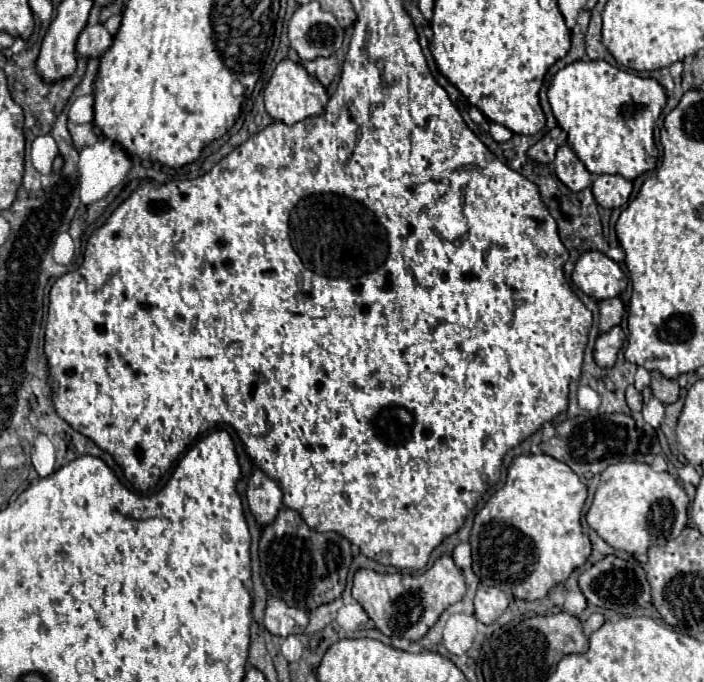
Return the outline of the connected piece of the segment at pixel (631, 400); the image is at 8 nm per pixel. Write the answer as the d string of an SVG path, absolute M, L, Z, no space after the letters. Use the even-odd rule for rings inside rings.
M627 386L627 392L625 392L625 398L627 398L627 404L633 412L641 412L643 408L643 398L641 398L641 392L635 388L635 386Z

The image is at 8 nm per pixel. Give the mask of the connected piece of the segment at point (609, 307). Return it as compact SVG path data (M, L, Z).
M607 298L599 302L599 310L601 310L601 320L599 320L599 328L601 332L607 332L609 328L621 324L623 318L623 302L619 298Z

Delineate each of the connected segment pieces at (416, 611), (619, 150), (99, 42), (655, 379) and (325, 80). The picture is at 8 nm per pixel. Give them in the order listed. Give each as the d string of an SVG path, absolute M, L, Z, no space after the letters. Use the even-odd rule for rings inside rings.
M441 554L431 568L415 576L409 572L379 574L365 568L357 568L353 574L353 598L363 606L377 630L381 630L385 636L399 636L407 640L421 640L437 622L441 612L459 602L465 592L467 584L463 570L455 566L449 554Z
M577 60L555 74L547 96L557 124L567 132L573 152L591 174L619 174L635 180L655 170L659 150L653 140L653 128L667 102L657 80L639 78L605 60Z
M103 24L87 26L77 38L77 54L83 58L99 58L113 42L113 36L105 30Z
M653 370L651 372L651 392L663 404L671 404L679 398L679 384L677 384L677 380L669 380L669 378L661 376L661 372Z
M329 56L329 58L317 58L317 60L311 60L311 62L305 62L303 68L315 76L325 88L333 82L333 78L339 74L339 62L335 56Z

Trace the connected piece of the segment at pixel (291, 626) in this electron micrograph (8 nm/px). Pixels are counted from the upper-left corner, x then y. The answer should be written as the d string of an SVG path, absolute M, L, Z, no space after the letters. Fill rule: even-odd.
M271 596L265 610L265 628L271 634L277 636L289 636L289 634L303 634L305 626L309 622L309 616L301 608L293 608L285 604L285 600Z

